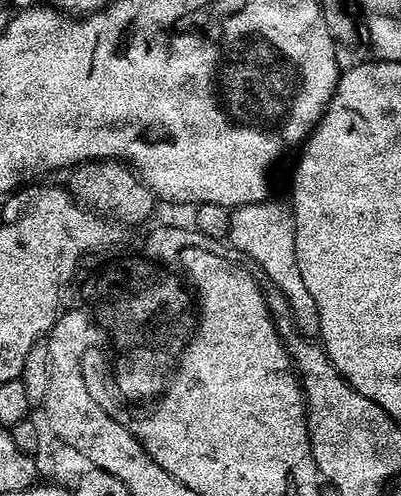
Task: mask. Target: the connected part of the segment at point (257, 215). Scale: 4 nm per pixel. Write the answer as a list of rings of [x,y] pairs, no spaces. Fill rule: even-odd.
[[[269,197],[253,205],[241,205],[231,211],[227,239],[237,249],[241,249],[244,260],[256,263],[267,274],[267,279],[287,298],[291,311],[295,314],[294,323],[303,334],[312,337],[319,334],[317,305],[313,305],[313,296],[305,289],[301,278],[301,269],[297,269],[295,252],[295,217],[286,202],[278,203],[275,197]]]

